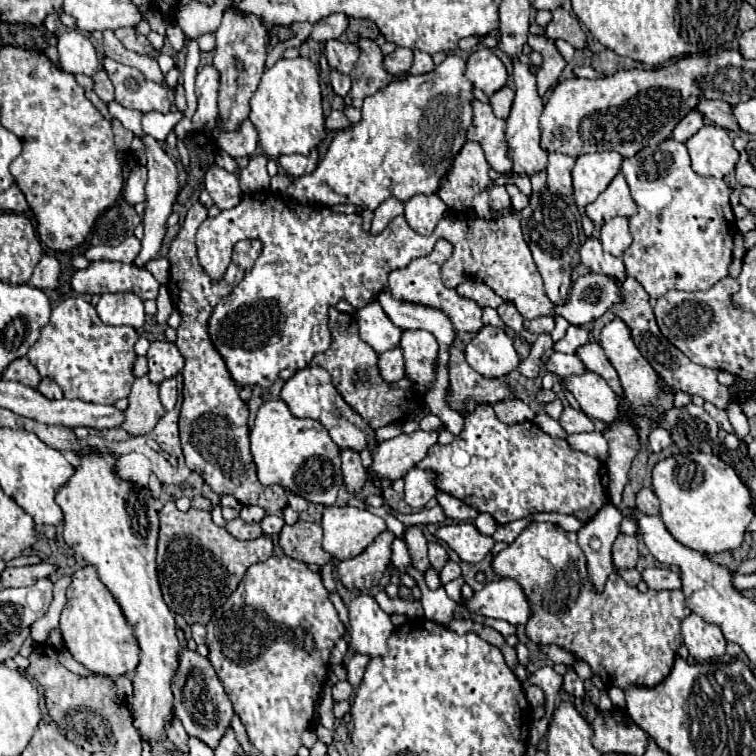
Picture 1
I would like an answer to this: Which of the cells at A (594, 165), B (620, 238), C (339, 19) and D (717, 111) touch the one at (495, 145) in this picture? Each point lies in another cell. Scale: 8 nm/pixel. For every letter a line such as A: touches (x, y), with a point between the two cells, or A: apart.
A: apart
B: apart
C: apart
D: apart

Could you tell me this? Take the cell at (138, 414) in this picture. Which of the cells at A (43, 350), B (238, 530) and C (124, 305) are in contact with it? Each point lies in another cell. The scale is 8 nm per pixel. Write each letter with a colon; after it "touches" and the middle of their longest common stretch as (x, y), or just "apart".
A: touches (131, 387)
B: apart
C: apart

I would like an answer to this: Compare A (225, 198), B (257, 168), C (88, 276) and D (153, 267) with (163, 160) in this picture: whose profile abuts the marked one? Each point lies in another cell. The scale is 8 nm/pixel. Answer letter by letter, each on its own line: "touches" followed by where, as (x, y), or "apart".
A: apart
B: apart
C: touches (138, 266)
D: touches (149, 260)

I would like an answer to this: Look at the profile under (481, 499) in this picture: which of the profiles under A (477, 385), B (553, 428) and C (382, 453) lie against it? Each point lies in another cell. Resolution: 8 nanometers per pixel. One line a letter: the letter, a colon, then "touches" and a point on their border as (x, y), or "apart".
A: touches (485, 405)
B: touches (546, 432)
C: touches (427, 452)

